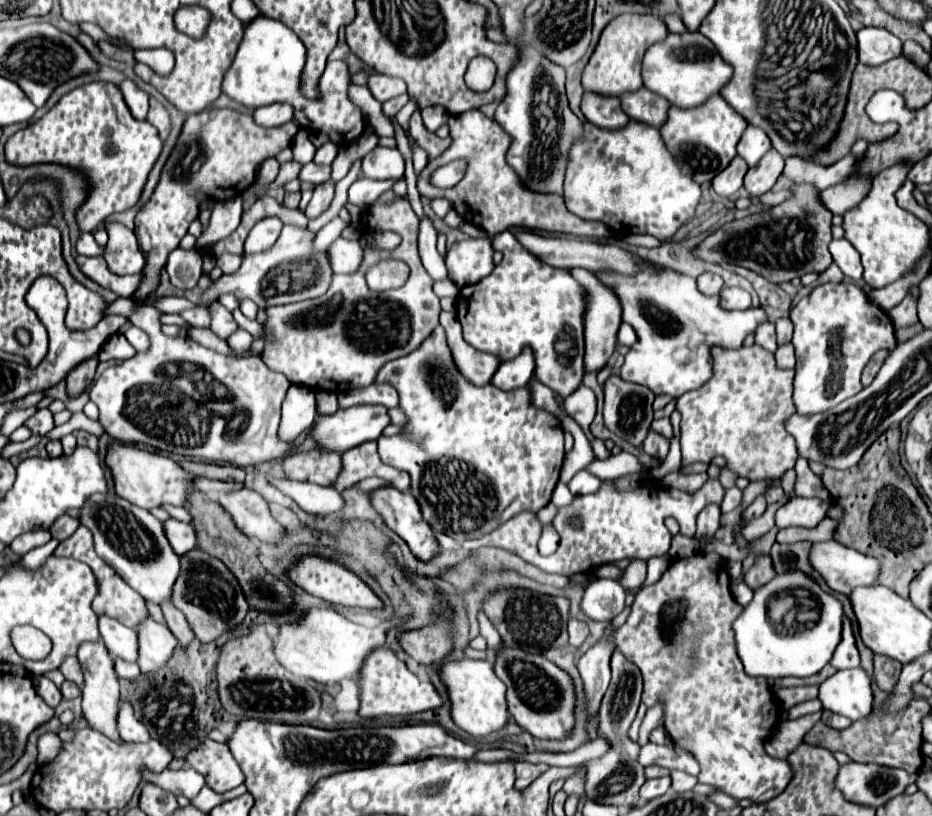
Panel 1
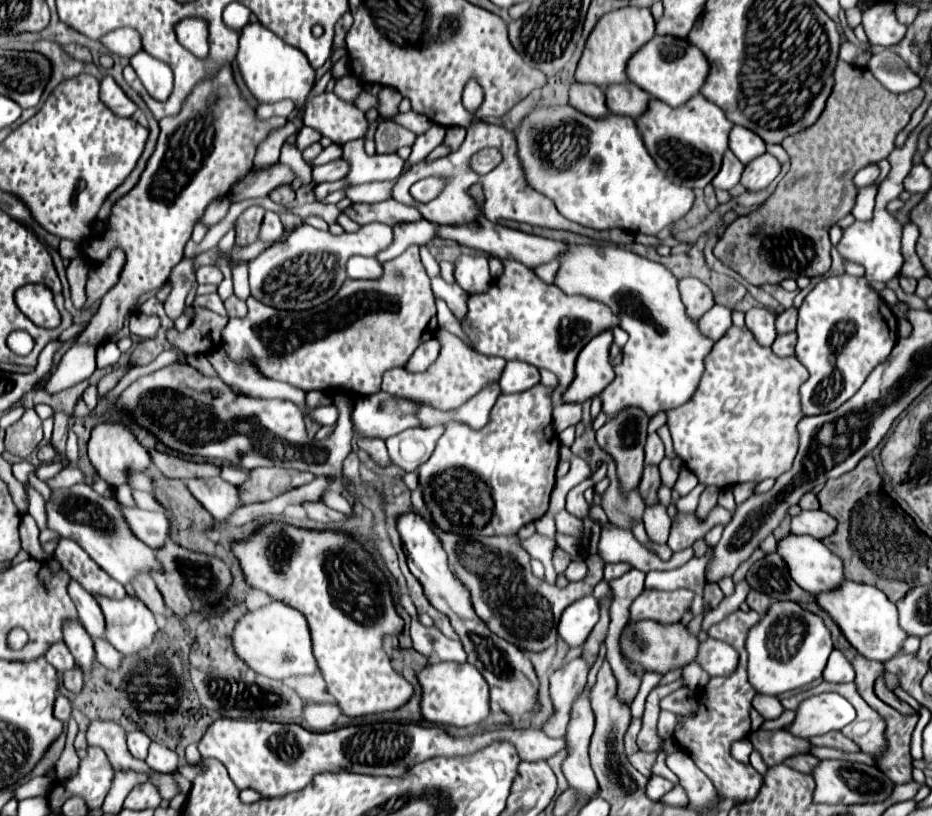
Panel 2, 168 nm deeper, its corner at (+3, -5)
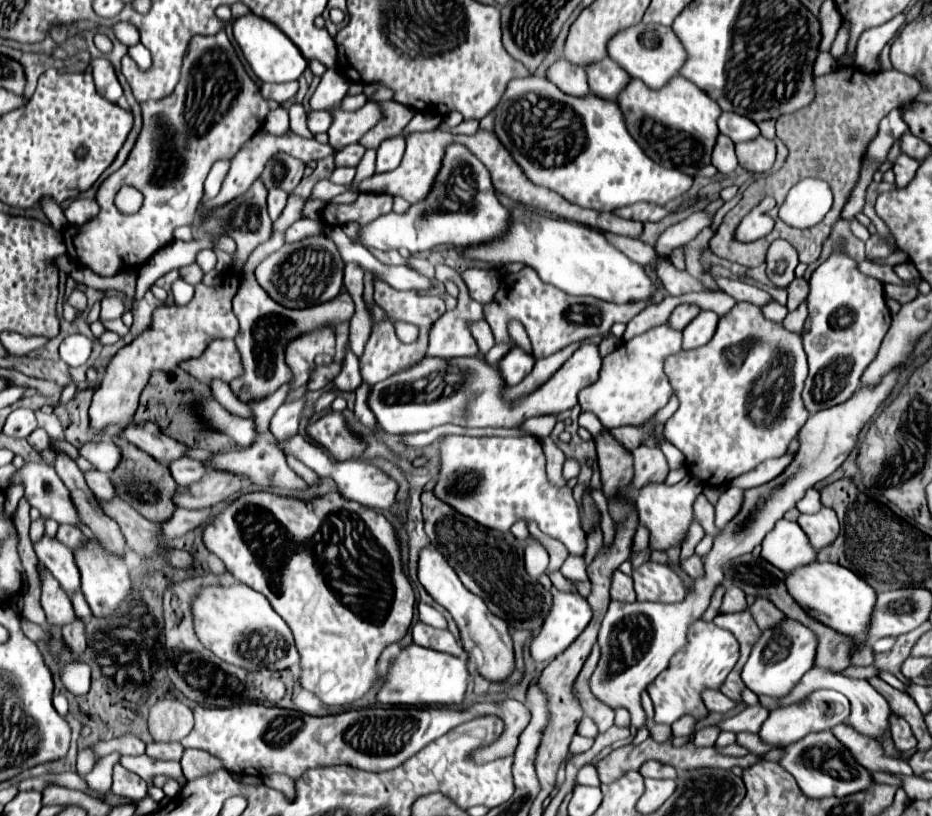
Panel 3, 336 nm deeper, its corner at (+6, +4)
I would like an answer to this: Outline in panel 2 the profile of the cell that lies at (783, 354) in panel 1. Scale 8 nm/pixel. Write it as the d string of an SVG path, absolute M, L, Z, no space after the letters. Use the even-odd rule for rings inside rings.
M788 332L784 336L778 336L772 344L772 350L776 352L776 356L780 358L788 358L794 354L794 346L796 346L796 332Z

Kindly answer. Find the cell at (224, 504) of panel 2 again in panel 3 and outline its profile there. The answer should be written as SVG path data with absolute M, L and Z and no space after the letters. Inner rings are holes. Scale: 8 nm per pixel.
M181 457L181 459L175 459L173 463L169 463L169 469L171 469L171 475L173 479L187 487L195 481L199 481L203 475L205 475L205 467L201 465L201 461L195 461L195 459L189 459L189 457Z

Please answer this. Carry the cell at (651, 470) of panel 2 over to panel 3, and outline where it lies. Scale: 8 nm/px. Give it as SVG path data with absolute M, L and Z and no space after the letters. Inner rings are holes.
M685 477L681 483L673 486L667 485L647 485L643 487L635 501L637 501L637 513L639 513L639 523L647 527L649 531L649 549L655 551L669 551L671 547L681 547L685 541L685 535L689 531L689 525L695 521L693 513L693 503L697 495L703 491L703 483L693 477Z

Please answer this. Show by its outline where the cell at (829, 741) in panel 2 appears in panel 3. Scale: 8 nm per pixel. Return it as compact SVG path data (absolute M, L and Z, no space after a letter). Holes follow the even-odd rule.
M847 723L835 725L831 729L831 733L853 753L853 757L857 759L857 763L865 765L865 769L869 771L885 771L885 773L893 773L893 775L911 775L911 767L909 763L901 761L901 759L893 759L887 757L883 753L883 747L865 735L859 735L857 731L853 731L853 727L849 727Z

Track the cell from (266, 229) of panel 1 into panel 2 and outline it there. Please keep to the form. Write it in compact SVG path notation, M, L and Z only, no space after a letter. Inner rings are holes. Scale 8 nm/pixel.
M266 212L264 222L260 226L258 240L260 242L276 242L276 240L282 238L282 234L284 234L284 226L282 226L278 214L276 212Z

